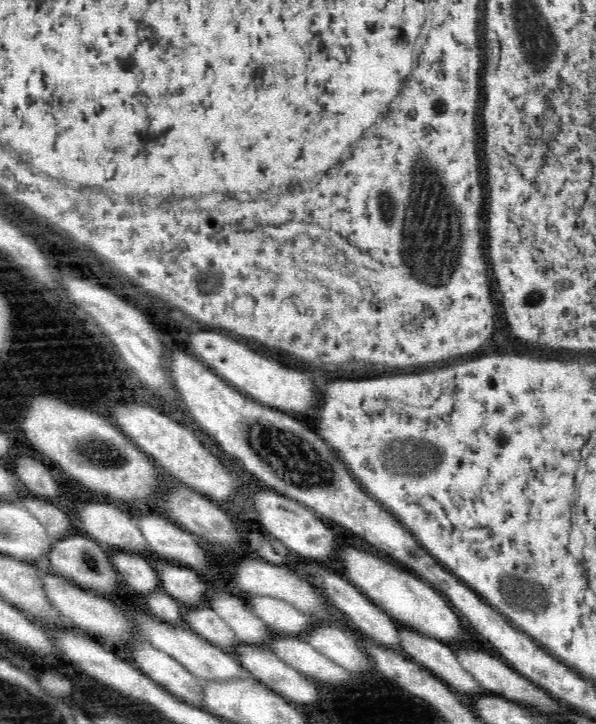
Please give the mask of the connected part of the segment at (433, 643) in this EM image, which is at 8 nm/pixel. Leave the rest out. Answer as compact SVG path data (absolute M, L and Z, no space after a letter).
M410 629L399 630L399 639L400 652L442 678L454 690L462 694L486 693L473 675L464 670L448 644Z

